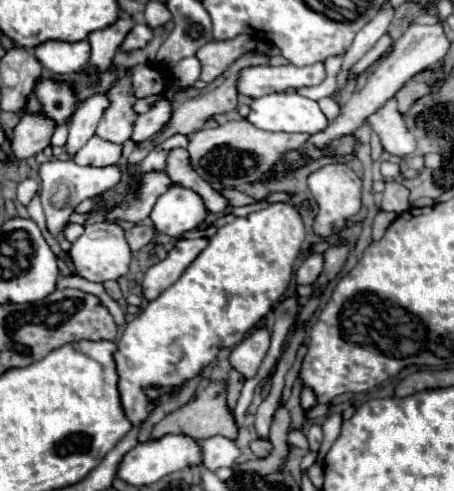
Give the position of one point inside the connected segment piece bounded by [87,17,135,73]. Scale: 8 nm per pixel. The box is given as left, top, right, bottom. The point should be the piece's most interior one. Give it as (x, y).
(104, 44)

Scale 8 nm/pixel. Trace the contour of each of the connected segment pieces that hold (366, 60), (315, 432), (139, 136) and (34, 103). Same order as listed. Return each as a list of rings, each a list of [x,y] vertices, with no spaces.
[[[385,33],[385,35],[375,43],[375,47],[373,47],[373,49],[371,49],[371,51],[361,59],[361,61],[355,63],[355,67],[349,71],[349,79],[353,79],[353,77],[355,77],[357,73],[361,73],[367,65],[371,65],[371,63],[373,63],[373,61],[383,53],[383,51],[387,51],[387,49],[391,47],[391,43],[393,43],[393,37],[391,37],[389,33]]]
[[[311,425],[311,427],[309,427],[309,431],[307,431],[309,449],[311,449],[311,451],[317,451],[317,449],[319,449],[319,445],[321,445],[321,439],[323,439],[321,425]]]
[[[161,99],[145,115],[137,117],[135,131],[133,131],[131,139],[135,143],[151,139],[155,133],[159,133],[167,125],[169,119],[171,119],[171,101],[169,99]]]
[[[39,77],[35,81],[33,93],[27,99],[25,113],[43,115],[55,125],[67,123],[79,105],[73,83],[55,81],[51,77]]]

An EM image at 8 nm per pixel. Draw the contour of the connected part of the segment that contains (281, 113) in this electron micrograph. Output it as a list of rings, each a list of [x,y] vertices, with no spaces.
[[[297,91],[273,93],[253,99],[247,121],[265,131],[307,135],[315,135],[327,127],[327,117],[319,109],[317,101],[307,99]]]

